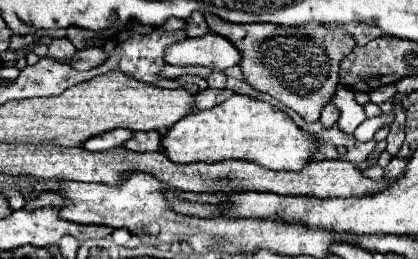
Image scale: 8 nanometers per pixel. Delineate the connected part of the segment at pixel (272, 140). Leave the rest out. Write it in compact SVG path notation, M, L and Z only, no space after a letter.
M231 95L223 103L207 111L197 111L179 119L163 137L161 151L175 163L217 163L227 159L243 159L275 171L299 171L317 151L317 141L303 133L283 111L269 103L247 95Z

